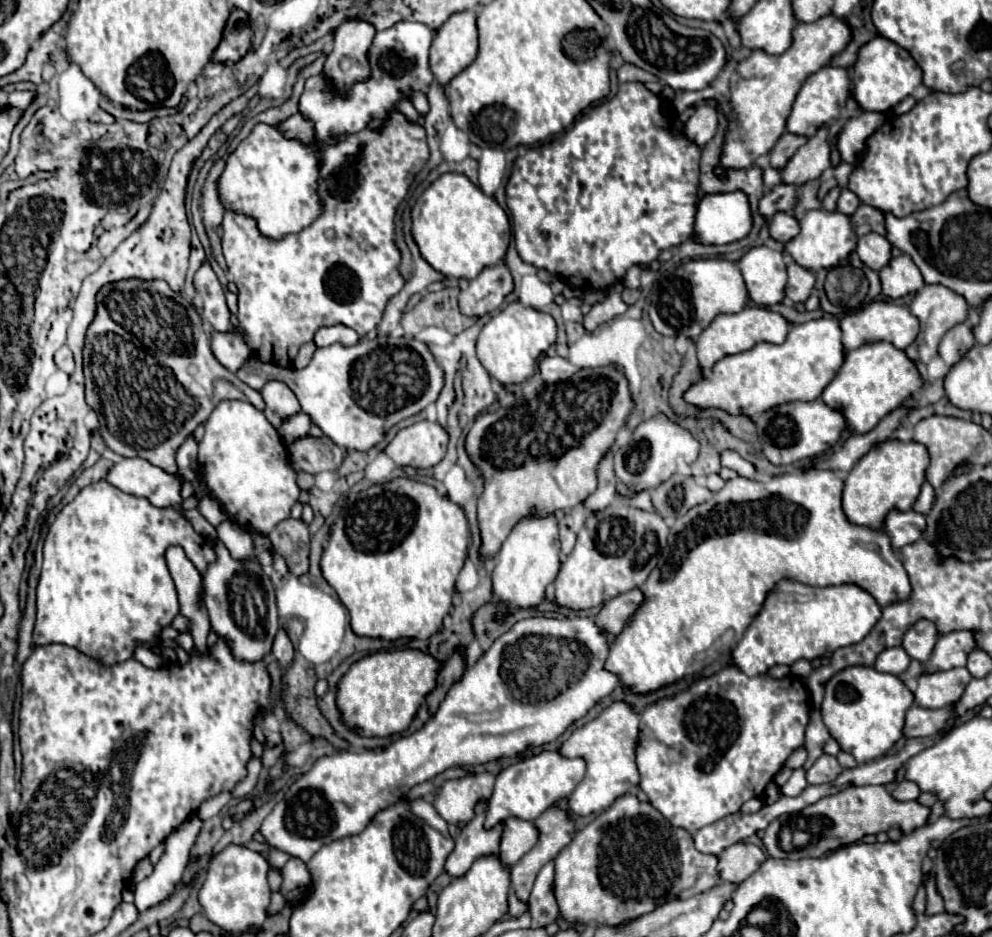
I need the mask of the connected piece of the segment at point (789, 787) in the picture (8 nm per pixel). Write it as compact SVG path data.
M799 767L791 773L789 781L785 785L781 785L781 795L785 797L797 797L803 789L807 787L807 781L805 781L805 769Z

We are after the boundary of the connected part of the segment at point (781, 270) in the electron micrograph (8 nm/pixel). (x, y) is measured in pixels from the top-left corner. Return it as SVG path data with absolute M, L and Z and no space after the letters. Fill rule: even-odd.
M765 245L753 247L739 259L737 265L745 279L749 297L757 305L777 305L783 301L787 265L779 251Z

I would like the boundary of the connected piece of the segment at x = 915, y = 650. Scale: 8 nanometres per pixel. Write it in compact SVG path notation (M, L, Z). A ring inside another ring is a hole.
M923 619L923 621L915 623L915 625L905 633L901 647L907 651L909 657L925 663L927 657L931 657L931 649L933 649L933 645L935 645L935 641L937 641L937 635L939 635L939 633L937 633L935 625L933 625L931 621L925 621L925 619Z

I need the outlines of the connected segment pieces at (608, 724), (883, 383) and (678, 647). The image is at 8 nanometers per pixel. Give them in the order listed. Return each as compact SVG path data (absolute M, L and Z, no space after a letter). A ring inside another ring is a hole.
M613 703L611 707L603 709L601 715L581 729L575 729L571 737L561 745L559 753L567 759L581 757L587 763L587 773L583 781L573 789L567 797L567 807L575 815L591 815L605 811L617 797L629 793L639 785L639 771L631 757L635 757L635 741L639 733L639 715L631 711L627 703Z
M887 341L867 343L859 349L847 353L843 367L837 377L825 387L821 399L843 411L847 417L847 425L857 433L869 433L887 413L901 407L901 403L911 397L923 385L923 377L919 375L915 361L911 361L905 351L897 349Z
M801 469L797 473L773 477L767 483L735 477L727 481L721 491L713 493L709 501L695 505L687 515L677 517L667 545L669 555L677 561L667 561L667 557L665 561L657 561L657 567L647 577L647 587L643 585L643 603L609 647L605 669L619 677L623 691L633 695L651 695L683 681L685 677L701 673L703 667L711 665L719 655L729 653L739 643L743 629L747 629L747 621L759 613L763 597L767 597L781 579L793 579L817 587L853 583L871 593L881 607L907 599L911 593L909 577L901 561L895 557L891 537L883 531L849 523L841 509L841 491L843 481L837 473L821 469Z

